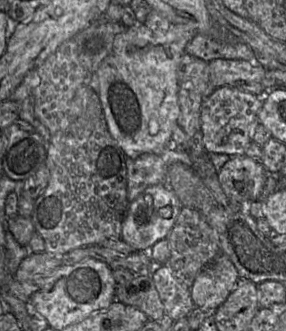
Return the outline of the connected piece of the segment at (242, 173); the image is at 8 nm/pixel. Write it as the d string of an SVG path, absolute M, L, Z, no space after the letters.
M246 155L230 156L218 170L218 179L224 193L239 204L261 200L269 176L259 160Z

